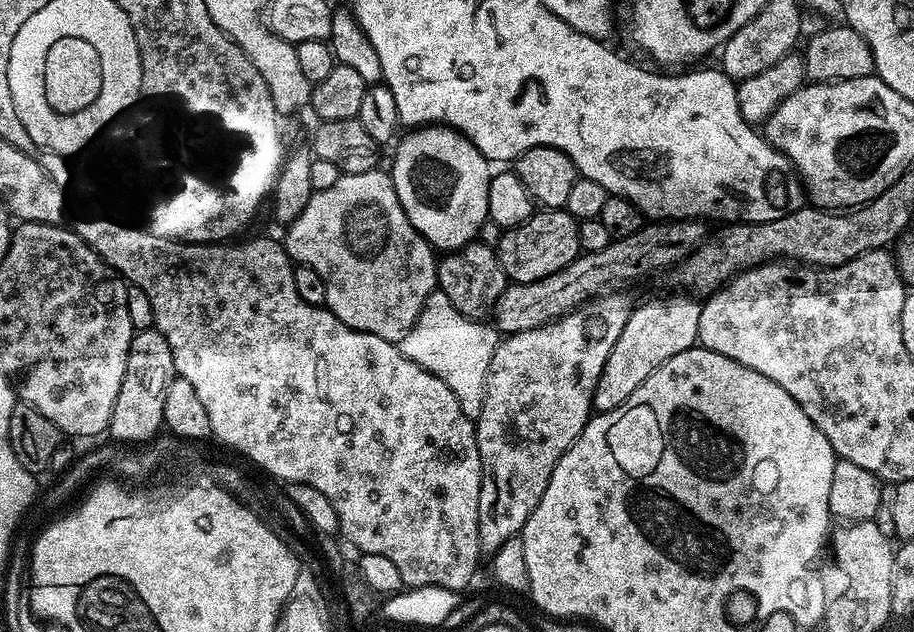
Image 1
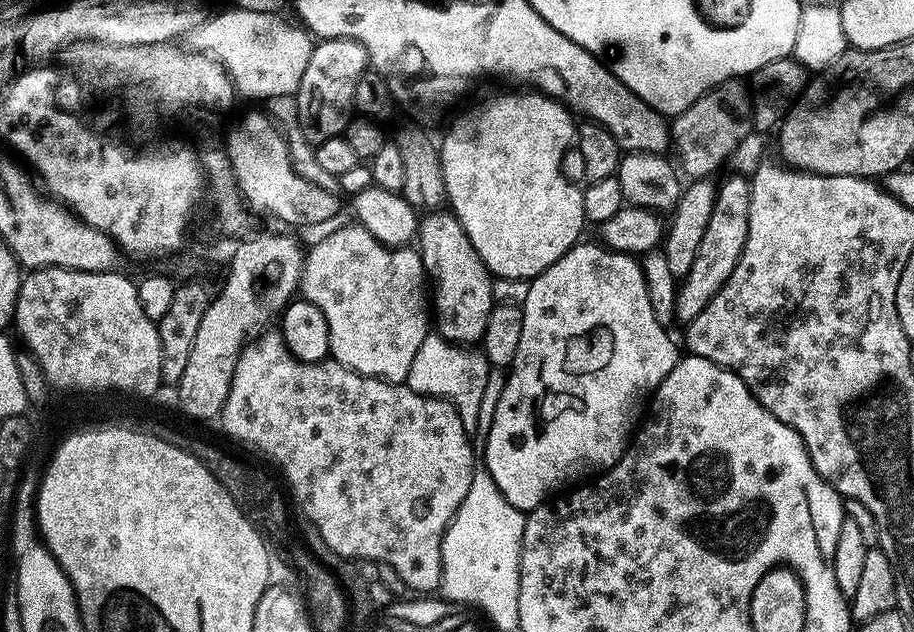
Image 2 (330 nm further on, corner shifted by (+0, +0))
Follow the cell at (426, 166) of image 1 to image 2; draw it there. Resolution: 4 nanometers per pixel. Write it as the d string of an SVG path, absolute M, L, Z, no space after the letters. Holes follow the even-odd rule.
M433 211L419 221L418 251L420 261L424 264L427 279L429 281L436 280L436 296L434 292L435 331L452 344L461 346L475 345L475 340L476 343L483 341L486 322L494 307L494 299L492 300L492 283L494 280L486 265L480 261L480 255L472 249L472 244L468 241L467 231L451 211Z

